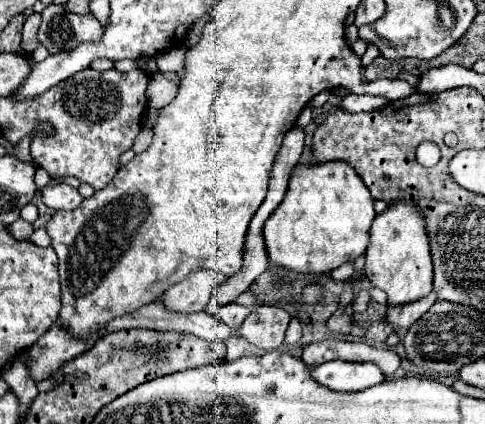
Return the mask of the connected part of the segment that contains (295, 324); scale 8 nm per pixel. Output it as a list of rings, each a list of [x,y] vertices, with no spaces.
[[[293,317],[293,319],[291,319],[291,327],[287,329],[287,339],[285,339],[285,343],[297,345],[299,339],[301,339],[301,323],[299,323],[299,319]]]

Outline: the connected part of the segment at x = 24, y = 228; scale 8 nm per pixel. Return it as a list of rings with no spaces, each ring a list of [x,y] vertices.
[[[19,217],[19,221],[15,221],[15,223],[9,225],[9,231],[11,231],[11,235],[17,237],[17,239],[29,239],[31,233],[33,233],[33,225],[29,225],[27,221],[23,221],[23,219]]]

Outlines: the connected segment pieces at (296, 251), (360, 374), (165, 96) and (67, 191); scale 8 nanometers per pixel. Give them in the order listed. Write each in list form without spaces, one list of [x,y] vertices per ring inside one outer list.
[[[329,161],[329,165],[297,165],[289,181],[287,197],[283,199],[279,209],[271,213],[267,225],[263,227],[269,261],[303,275],[323,275],[331,273],[343,263],[353,263],[367,251],[369,229],[375,219],[373,203],[375,199],[371,197],[359,175],[351,169],[351,165],[343,161]]]
[[[329,361],[311,369],[311,379],[331,391],[365,391],[371,385],[383,383],[385,375],[375,365],[355,365]]]
[[[155,71],[149,79],[149,87],[147,87],[147,99],[151,107],[165,107],[167,103],[171,103],[177,95],[177,85],[169,79],[163,77],[163,73]]]
[[[65,183],[55,185],[55,187],[45,187],[41,195],[43,195],[43,203],[55,211],[57,209],[77,209],[83,201],[81,193],[75,187],[65,185]]]

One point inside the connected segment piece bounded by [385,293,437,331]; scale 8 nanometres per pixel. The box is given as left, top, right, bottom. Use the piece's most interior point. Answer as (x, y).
(402, 317)

